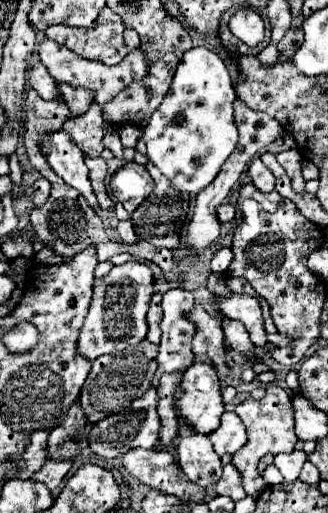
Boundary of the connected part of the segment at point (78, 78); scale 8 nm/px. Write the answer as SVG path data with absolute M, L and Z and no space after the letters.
M45 39L39 43L39 57L41 63L47 67L47 71L51 73L51 77L55 77L57 81L65 81L73 87L83 87L83 89L93 89L95 95L95 103L105 105L107 101L111 101L119 91L123 91L125 87L129 87L129 83L143 79L147 75L147 63L145 63L145 53L141 49L131 51L119 65L115 67L105 67L103 63L97 61L87 61L81 59L79 55L73 55L73 51L69 51L67 47L61 47L57 41L53 39Z

